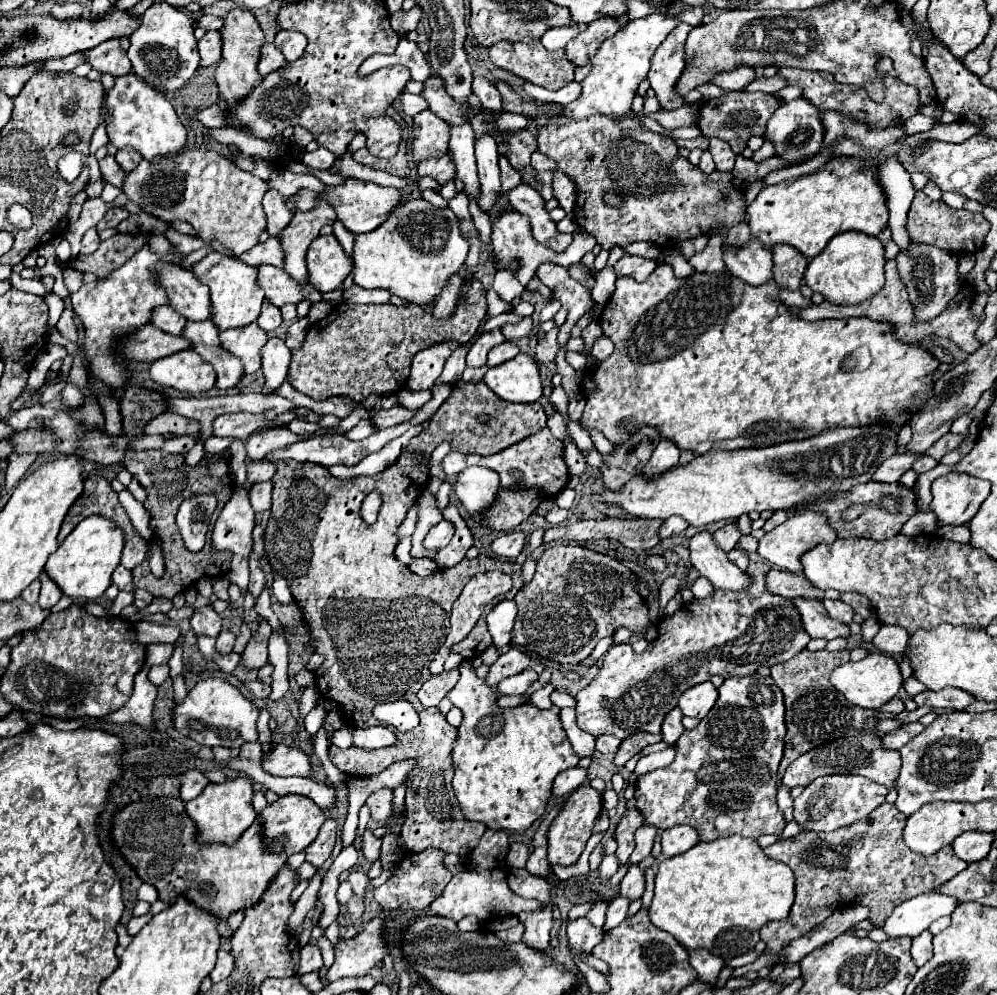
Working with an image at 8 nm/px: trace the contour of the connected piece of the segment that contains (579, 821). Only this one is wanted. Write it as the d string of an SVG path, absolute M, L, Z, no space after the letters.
M581 786L577 788L563 804L563 810L555 816L553 824L549 826L549 834L547 834L547 846L549 846L549 862L551 864L561 864L561 866L571 866L579 860L591 830L593 830L593 820L597 818L597 814L601 812L601 792L591 788L591 786Z

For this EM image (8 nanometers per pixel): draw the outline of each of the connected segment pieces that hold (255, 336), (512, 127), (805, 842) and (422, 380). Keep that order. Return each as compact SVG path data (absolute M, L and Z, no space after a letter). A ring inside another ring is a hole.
M257 324L245 328L233 328L219 332L221 346L241 360L247 374L253 374L261 368L261 346L267 342L267 334L259 330Z
M501 112L497 118L495 118L495 124L499 130L503 132L517 132L521 128L527 126L527 120L525 116L521 114L513 114L513 112Z
M883 802L867 820L843 826L833 834L815 834L801 832L799 842L793 844L793 858L779 858L777 852L773 858L785 862L793 868L795 874L795 904L787 918L767 922L761 928L761 940L765 942L763 954L747 966L733 970L733 976L745 976L751 970L761 970L773 966L781 950L785 950L793 940L805 936L825 918L829 918L839 906L849 902L865 904L871 908L871 920L875 926L883 926L885 918L903 904L905 900L929 892L935 886L951 880L955 874L967 868L967 862L955 858L951 846L945 846L933 856L923 856L911 852L903 842L903 828L907 816L899 812L893 804Z
M449 340L449 342L439 342L439 344L433 344L433 346L425 348L425 350L419 350L413 358L411 374L407 378L407 386L411 390L433 388L435 380L439 378L439 374L443 370L445 360L453 354L453 350L457 346L459 344L455 340Z

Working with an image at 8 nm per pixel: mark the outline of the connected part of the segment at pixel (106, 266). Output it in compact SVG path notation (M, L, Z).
M115 234L103 240L94 253L72 258L70 266L80 272L93 272L97 278L105 278L109 272L121 268L135 252L139 252L145 242L145 234Z

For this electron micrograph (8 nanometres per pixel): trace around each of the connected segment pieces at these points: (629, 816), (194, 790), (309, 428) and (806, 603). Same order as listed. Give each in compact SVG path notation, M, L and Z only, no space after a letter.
M626 809L619 820L615 831L615 838L618 844L615 854L619 861L619 867L626 864L630 854L633 852L636 845L634 837L637 830L636 825L642 825L642 823L643 816L636 809Z
M189 770L187 774L183 774L183 778L181 778L181 798L183 798L183 802L197 798L209 782L211 780L199 770Z
M295 418L295 420L291 420L291 422L287 424L287 428L289 428L291 432L295 432L295 434L303 434L303 432L311 434L311 432L317 432L317 430L319 430L319 426L317 426L317 424L311 424L311 422L307 422L307 420L301 420L301 418Z
M791 598L795 604L797 612L801 614L803 626L811 638L825 638L833 640L837 636L847 638L849 636L849 626L843 626L841 622L835 622L827 616L823 610L823 604L817 598Z

